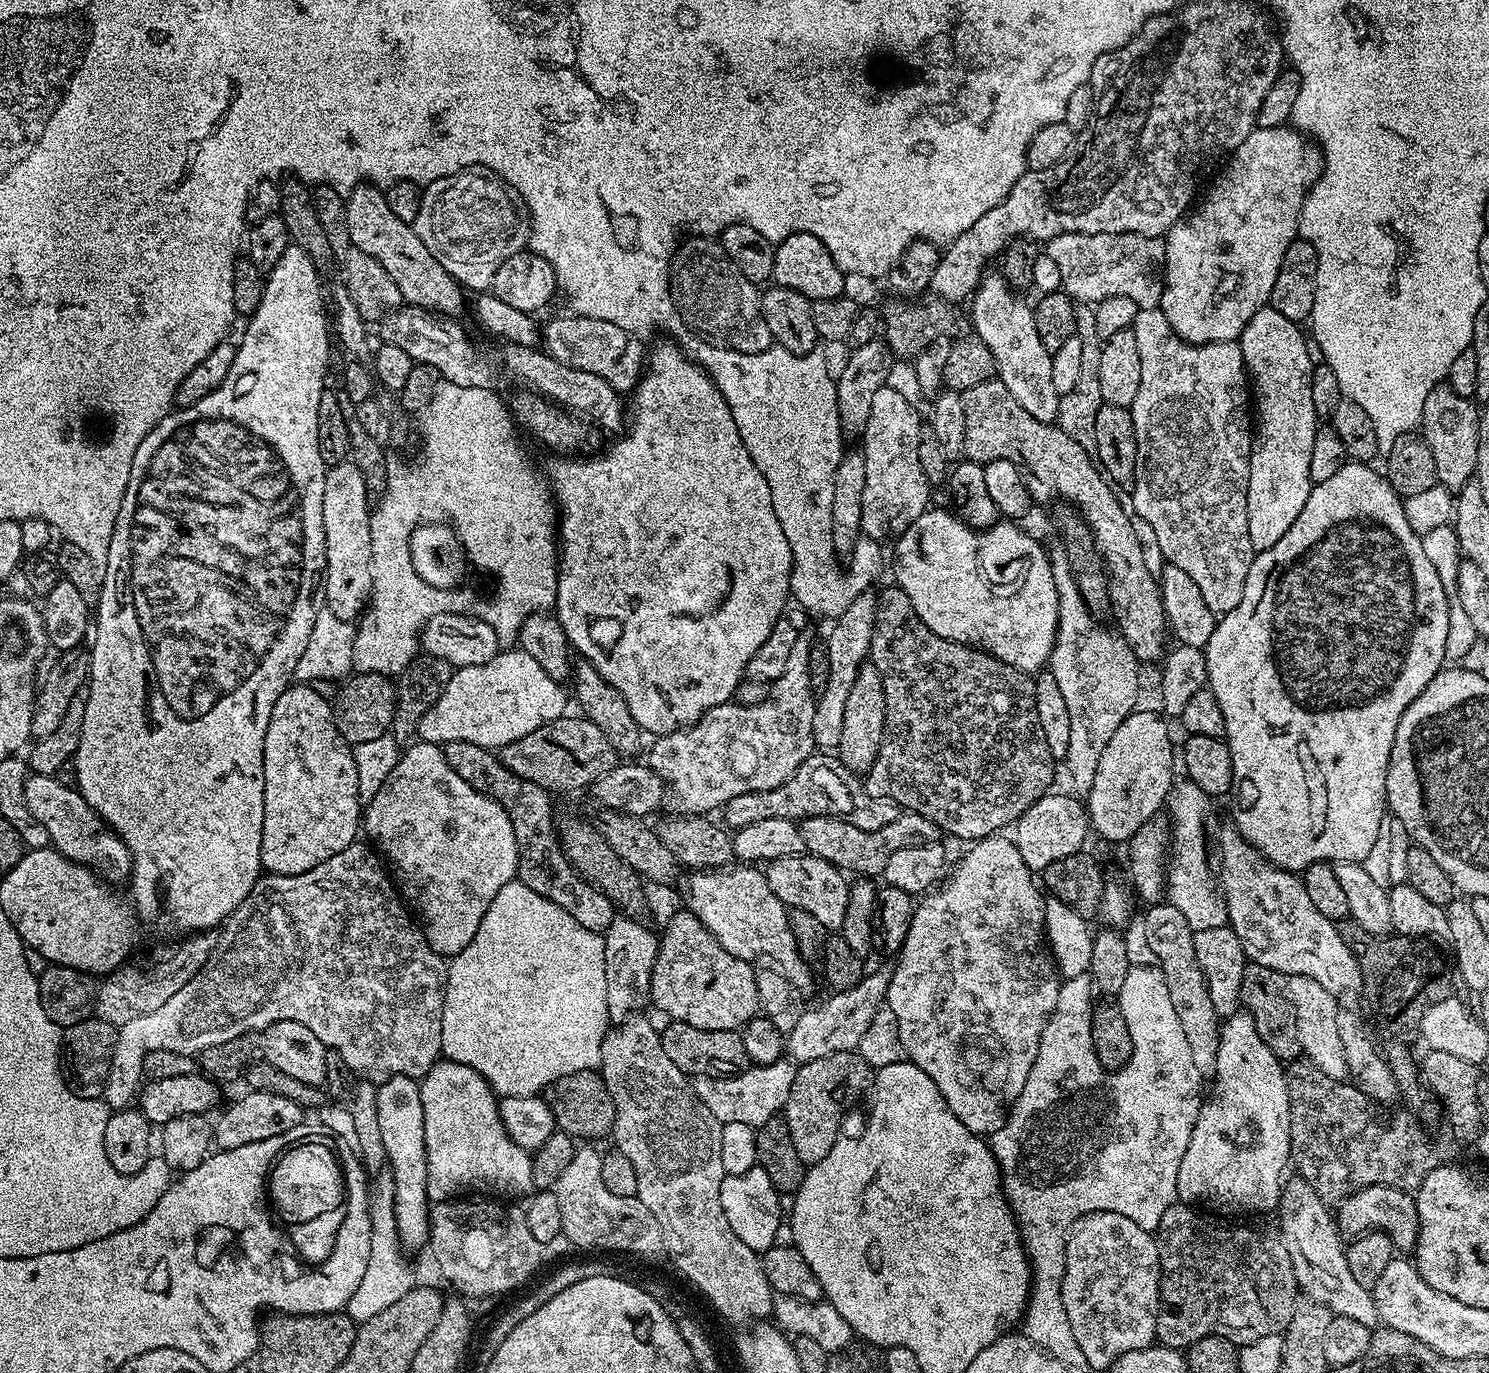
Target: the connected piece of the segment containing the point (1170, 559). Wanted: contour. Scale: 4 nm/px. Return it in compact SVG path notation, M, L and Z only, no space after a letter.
M1142 308L1137 311L1136 320L1132 324L1134 338L1138 338L1138 354L1142 357L1142 383L1138 386L1138 398L1134 398L1130 409L1134 418L1134 434L1138 442L1138 458L1136 459L1136 485L1133 486L1130 499L1135 515L1146 518L1158 538L1158 546L1162 550L1165 561L1185 574L1198 585L1202 598L1206 598L1206 606L1217 614L1234 610L1238 602L1242 602L1242 589L1246 587L1246 574L1250 574L1253 550L1250 546L1250 526L1246 522L1246 494L1250 482L1250 458L1252 457L1252 437L1254 424L1250 419L1250 377L1244 366L1242 350L1239 343L1227 340L1213 344L1187 344L1184 339L1166 322L1166 314L1158 308Z

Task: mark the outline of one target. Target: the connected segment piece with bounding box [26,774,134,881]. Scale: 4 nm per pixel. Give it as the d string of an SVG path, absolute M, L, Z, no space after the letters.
M35 774L29 775L26 782L26 806L30 806L30 814L34 814L34 818L46 826L51 847L75 864L86 864L100 874L105 872L109 881L124 880L128 875L131 877L134 872L131 850L121 836L92 809L90 802L86 802L79 787L69 784L63 784L56 776Z

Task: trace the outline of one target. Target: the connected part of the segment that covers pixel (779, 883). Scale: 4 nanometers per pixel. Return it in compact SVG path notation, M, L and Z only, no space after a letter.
M801 854L799 856L783 856L767 865L766 875L770 882L770 890L778 894L780 901L788 908L810 910L818 922L822 922L825 930L839 930L846 918L848 909L849 881L845 873L817 856Z

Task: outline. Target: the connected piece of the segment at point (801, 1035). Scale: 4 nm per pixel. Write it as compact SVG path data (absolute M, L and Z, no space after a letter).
M886 967L877 972L869 971L850 990L832 992L829 1000L821 1002L817 1008L804 1012L786 1032L786 1052L797 1065L814 1062L814 1058L826 1058L830 1054L851 1052L859 1049L862 1034L870 1027L874 1014L885 1007L888 999L888 987L892 973Z

